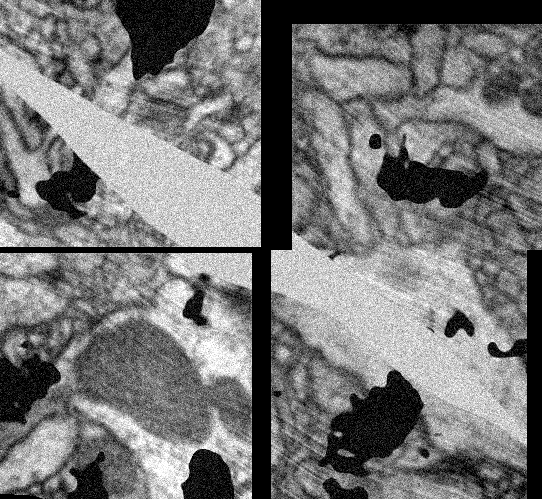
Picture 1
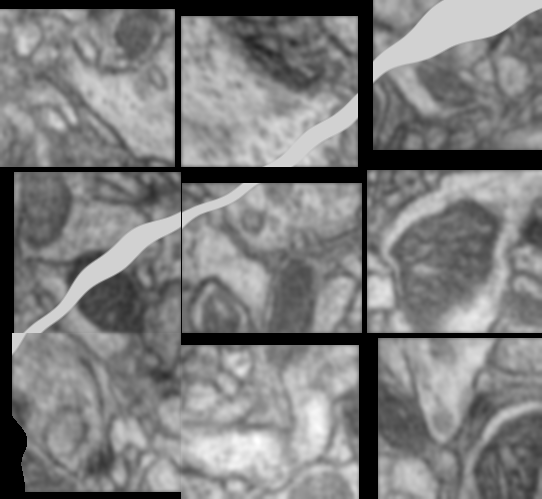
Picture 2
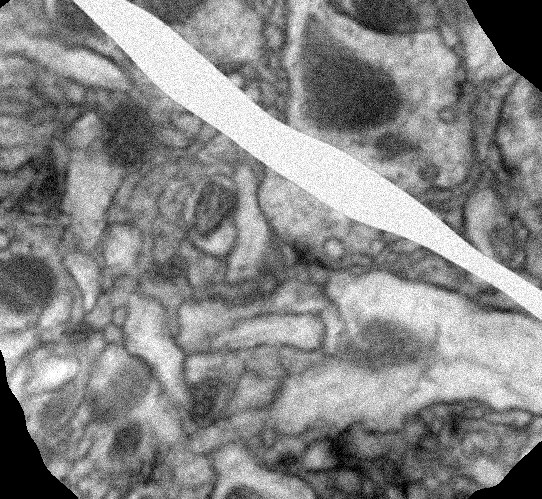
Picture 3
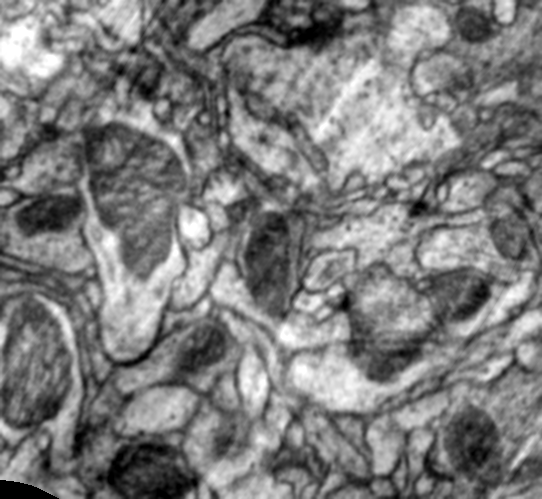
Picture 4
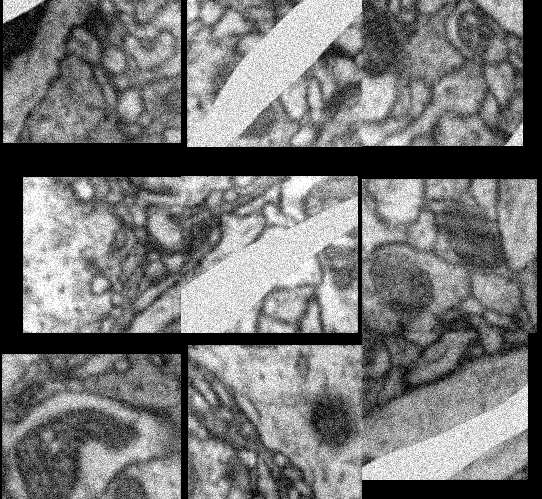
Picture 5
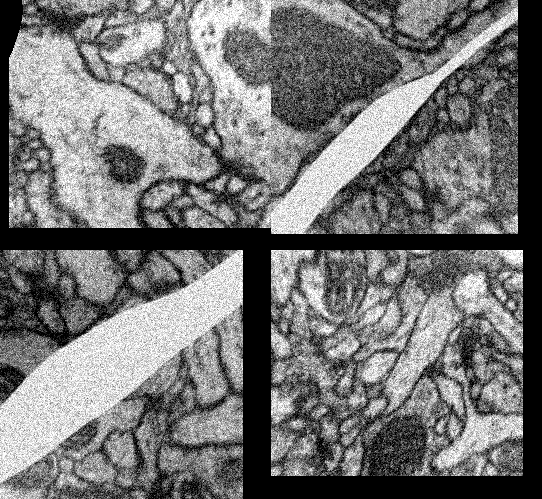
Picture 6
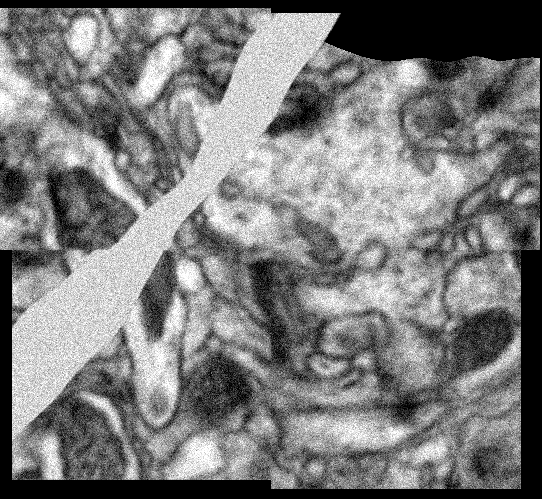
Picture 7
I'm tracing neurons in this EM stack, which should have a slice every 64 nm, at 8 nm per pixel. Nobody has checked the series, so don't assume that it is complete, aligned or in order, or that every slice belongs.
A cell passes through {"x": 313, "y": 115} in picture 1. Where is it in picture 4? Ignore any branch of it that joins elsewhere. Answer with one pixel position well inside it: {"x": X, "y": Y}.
{"x": 193, "y": 225}

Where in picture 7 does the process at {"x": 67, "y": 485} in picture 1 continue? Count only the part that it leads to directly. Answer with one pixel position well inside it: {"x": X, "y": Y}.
{"x": 435, "y": 111}

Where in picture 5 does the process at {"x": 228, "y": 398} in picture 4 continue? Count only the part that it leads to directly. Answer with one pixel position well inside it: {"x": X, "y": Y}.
{"x": 421, "y": 234}

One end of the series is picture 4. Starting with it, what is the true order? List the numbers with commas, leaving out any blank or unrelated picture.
4, 7, 2, 5, 3, 6, 1

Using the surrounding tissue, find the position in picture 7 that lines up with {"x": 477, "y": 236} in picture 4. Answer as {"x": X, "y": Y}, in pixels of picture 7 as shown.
{"x": 502, "y": 266}

